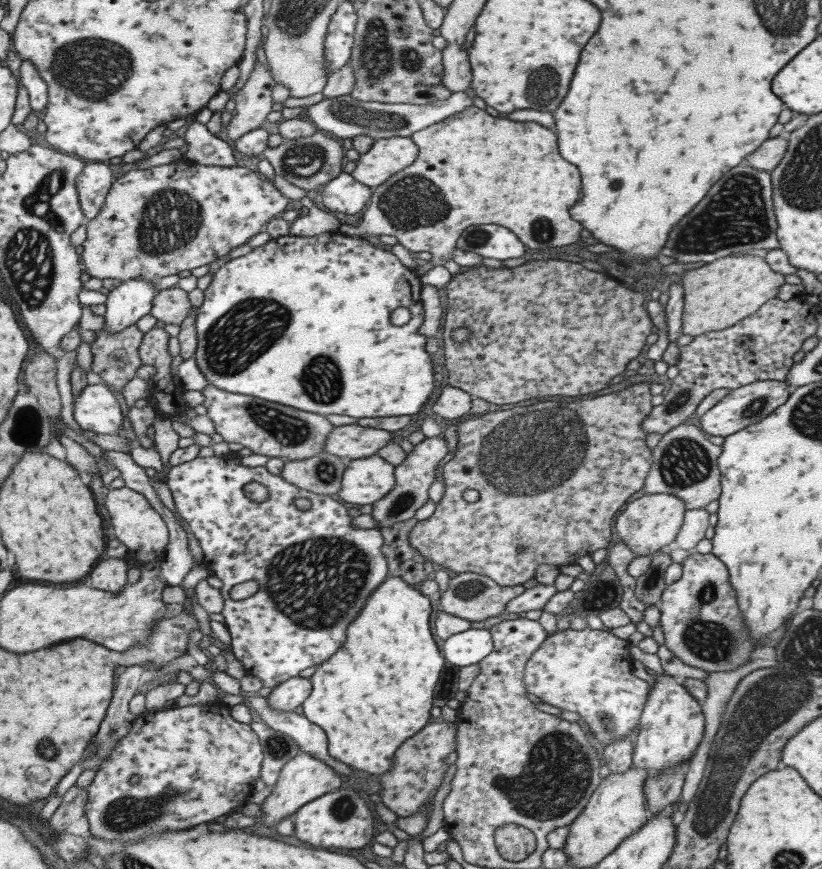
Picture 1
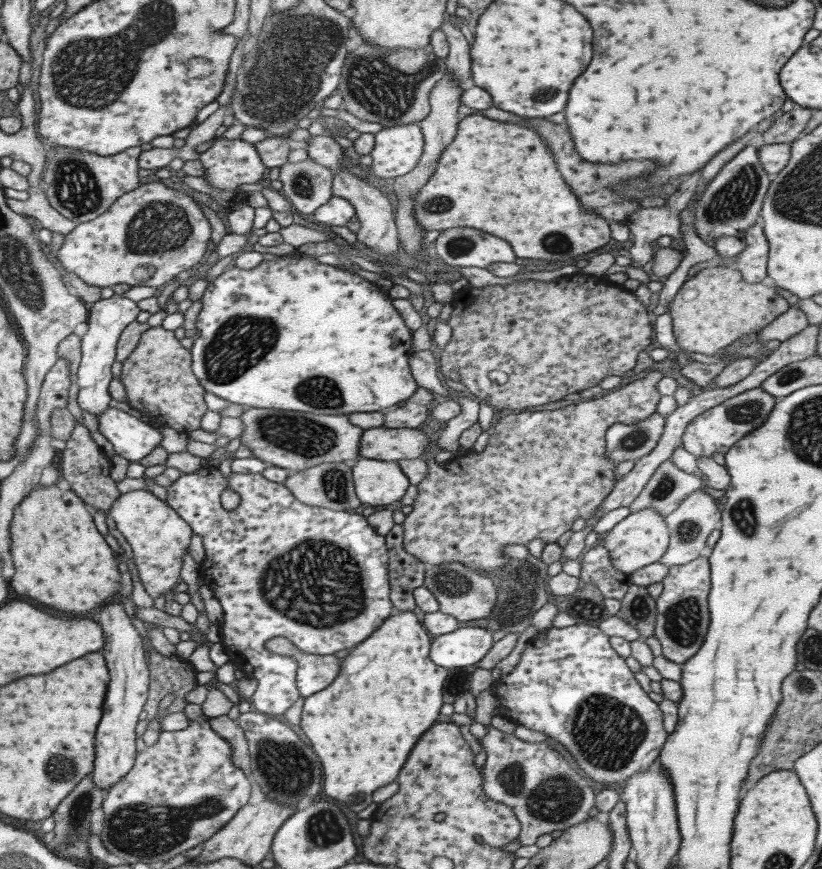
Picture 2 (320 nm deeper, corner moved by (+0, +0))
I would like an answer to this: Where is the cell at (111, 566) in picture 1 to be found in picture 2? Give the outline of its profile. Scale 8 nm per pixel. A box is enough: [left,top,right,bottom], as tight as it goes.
[90,599,148,791]

